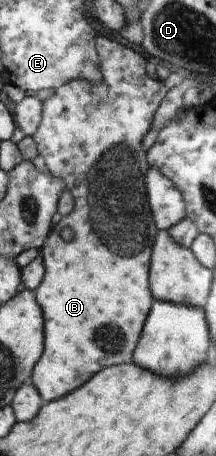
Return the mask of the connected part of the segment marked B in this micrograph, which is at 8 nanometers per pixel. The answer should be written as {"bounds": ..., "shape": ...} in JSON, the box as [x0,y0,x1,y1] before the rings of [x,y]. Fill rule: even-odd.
{"bounds":[32,36,169,403],"shape":[[[97,36],[96,50],[98,51],[102,71],[102,81],[93,84],[87,80],[73,80],[55,89],[55,95],[42,103],[42,120],[33,135],[38,153],[45,159],[47,169],[51,174],[60,178],[64,183],[64,189],[69,191],[74,199],[74,208],[71,210],[71,213],[64,215],[59,223],[53,225],[45,243],[42,245],[41,249],[39,249],[43,256],[46,270],[45,279],[43,279],[43,283],[37,286],[34,294],[37,303],[41,306],[43,319],[45,320],[44,350],[39,361],[34,365],[32,383],[38,389],[43,403],[66,396],[68,393],[76,390],[80,385],[83,385],[91,376],[100,372],[103,368],[131,362],[134,349],[141,337],[145,320],[149,315],[154,300],[150,290],[148,273],[150,270],[152,247],[159,229],[154,223],[150,203],[147,203],[146,173],[150,165],[146,160],[147,150],[142,143],[146,138],[147,132],[151,129],[156,109],[159,107],[159,104],[162,102],[162,99],[169,89],[162,80],[153,79],[147,74],[147,70],[145,70],[145,65],[147,65],[148,62],[147,57],[138,54],[133,49],[123,46],[117,41]],[[65,227],[73,229],[75,237],[73,237],[72,241],[65,241],[61,236],[61,231],[63,231]]]}

